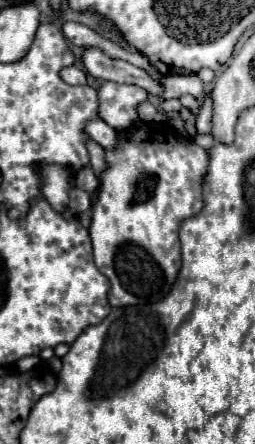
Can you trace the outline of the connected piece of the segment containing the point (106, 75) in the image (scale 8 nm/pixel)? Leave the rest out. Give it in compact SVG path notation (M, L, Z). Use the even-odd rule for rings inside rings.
M86 49L82 55L82 63L86 65L88 73L102 81L116 81L116 83L128 83L142 87L148 91L148 95L160 97L164 93L164 85L156 81L146 69L136 67L122 59L112 59L100 49Z

